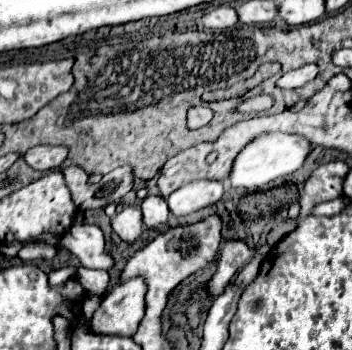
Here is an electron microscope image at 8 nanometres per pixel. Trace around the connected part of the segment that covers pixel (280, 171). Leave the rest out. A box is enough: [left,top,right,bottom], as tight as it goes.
[230,132,312,188]

